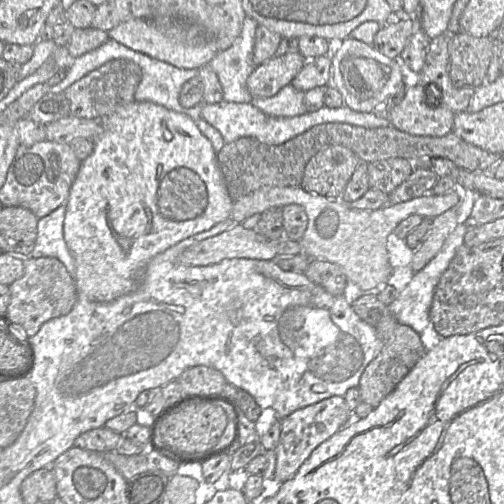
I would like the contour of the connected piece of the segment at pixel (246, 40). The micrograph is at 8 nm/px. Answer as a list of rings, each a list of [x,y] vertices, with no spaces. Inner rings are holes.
[[[247,16],[240,35],[231,47],[218,52],[206,65],[217,75],[225,102],[251,103],[254,99],[246,81],[256,68],[253,62],[253,47],[258,26],[255,19]]]

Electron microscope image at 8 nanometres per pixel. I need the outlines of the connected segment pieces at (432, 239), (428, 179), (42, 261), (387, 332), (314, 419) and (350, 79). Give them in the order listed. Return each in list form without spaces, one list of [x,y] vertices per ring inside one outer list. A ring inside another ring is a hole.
[[[459,204],[433,219],[429,234],[422,245],[414,251],[411,267],[416,273],[424,268],[438,253],[449,234],[456,228]]]
[[[415,169],[408,178],[389,193],[389,204],[409,201],[413,198],[431,193],[438,176],[426,169]]]
[[[24,257],[24,274],[9,285],[10,302],[5,315],[20,325],[26,336],[34,336],[47,321],[67,315],[78,299],[73,276],[55,257]]]
[[[375,293],[364,294],[352,302],[351,306],[361,320],[375,329],[383,344],[380,353],[364,370],[358,385],[361,401],[375,409],[408,375],[425,354],[426,350],[420,339],[420,335],[411,327],[399,323],[392,316],[388,306],[378,300]]]
[[[332,396],[315,404],[298,409],[283,418],[281,434],[276,453],[276,468],[274,479],[285,482],[295,475],[314,449],[322,442],[332,437],[337,431],[351,421],[351,411],[344,397]]]
[[[345,57],[341,61],[340,71],[346,89],[359,100],[372,98],[385,83],[379,63],[370,58]]]

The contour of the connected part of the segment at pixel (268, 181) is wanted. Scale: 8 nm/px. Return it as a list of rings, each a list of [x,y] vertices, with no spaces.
[[[325,123],[312,127],[282,145],[267,145],[253,137],[239,138],[225,144],[217,154],[217,160],[228,193],[236,201],[263,188],[300,186],[309,160],[321,149],[331,145],[344,146],[367,163],[396,157],[407,160],[439,157],[449,159],[459,168],[469,171],[492,169],[502,157],[464,141],[453,131],[441,137],[432,137],[408,134],[392,125],[366,128],[347,123]]]

